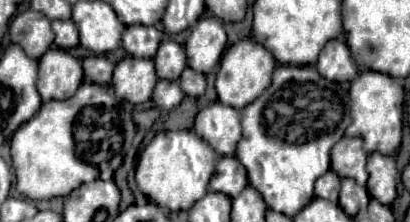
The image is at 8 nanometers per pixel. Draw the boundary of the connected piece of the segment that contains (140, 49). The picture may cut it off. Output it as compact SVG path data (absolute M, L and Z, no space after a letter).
M131 25L125 29L123 37L123 47L129 55L141 57L141 59L153 59L165 33L159 31L157 27L147 27L147 25Z

